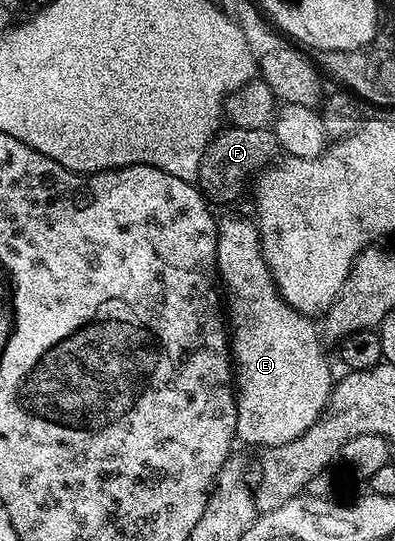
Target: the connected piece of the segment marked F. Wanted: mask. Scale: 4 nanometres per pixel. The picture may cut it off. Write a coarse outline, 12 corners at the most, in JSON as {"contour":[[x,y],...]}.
{"contour":[[225,126],[203,150],[196,183],[229,204],[279,156],[268,127]]}

